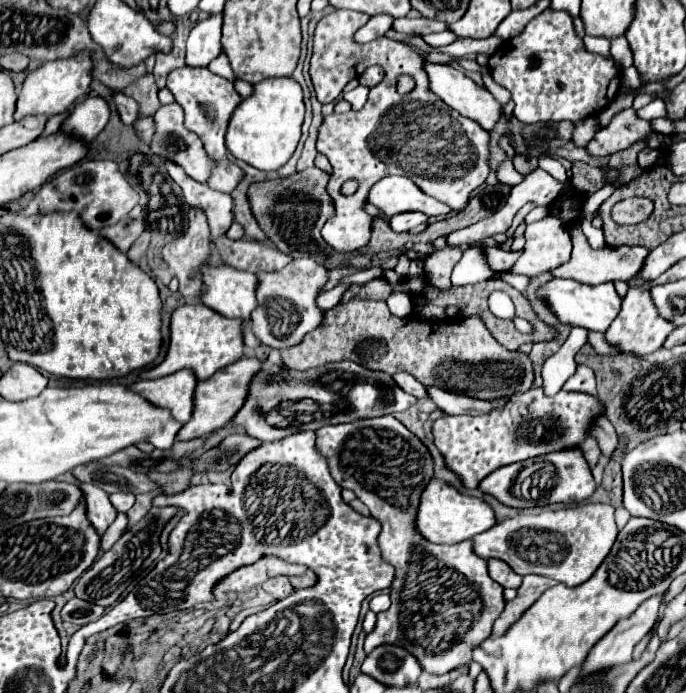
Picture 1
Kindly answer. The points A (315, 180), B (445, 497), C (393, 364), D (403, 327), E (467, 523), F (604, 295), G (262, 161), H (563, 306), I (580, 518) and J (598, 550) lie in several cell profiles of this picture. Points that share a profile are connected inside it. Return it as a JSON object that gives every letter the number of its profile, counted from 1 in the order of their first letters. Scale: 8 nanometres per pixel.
{"A":1,"B":2,"C":3,"D":3,"E":2,"F":4,"G":5,"H":4,"I":6,"J":6}

